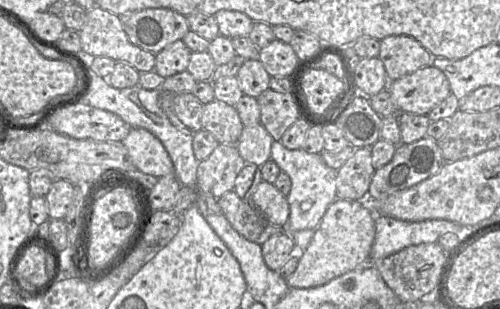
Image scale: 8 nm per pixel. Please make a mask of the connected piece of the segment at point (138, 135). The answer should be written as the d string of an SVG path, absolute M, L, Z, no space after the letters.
M132 127L122 141L133 166L157 178L174 176L174 166L161 141L146 129Z

